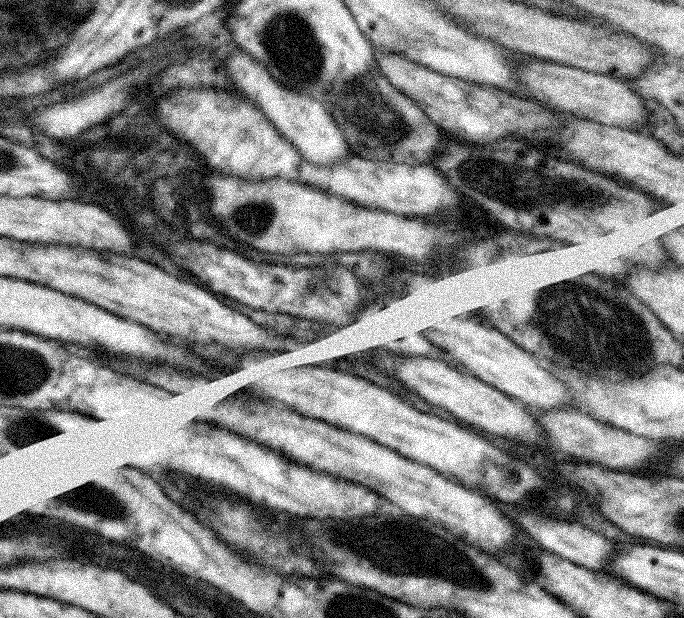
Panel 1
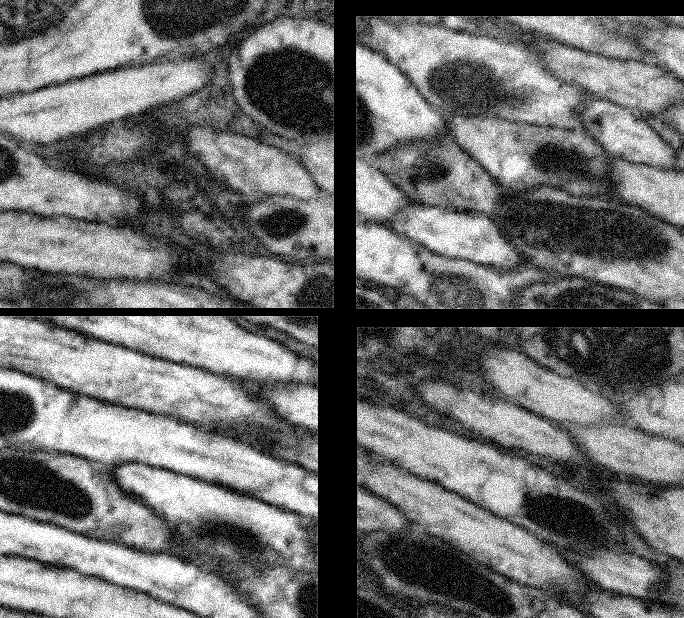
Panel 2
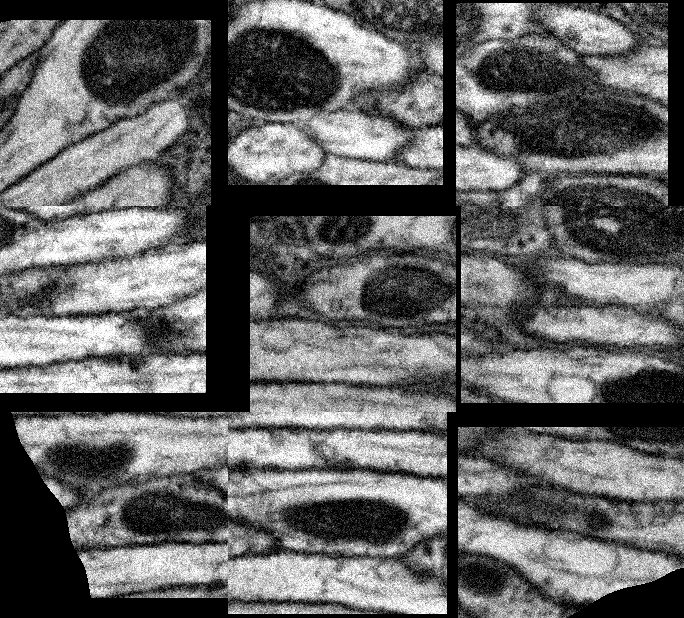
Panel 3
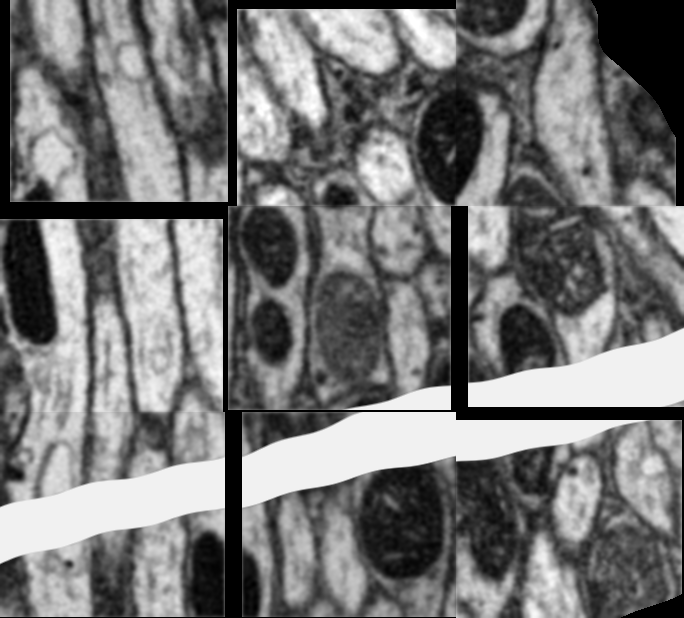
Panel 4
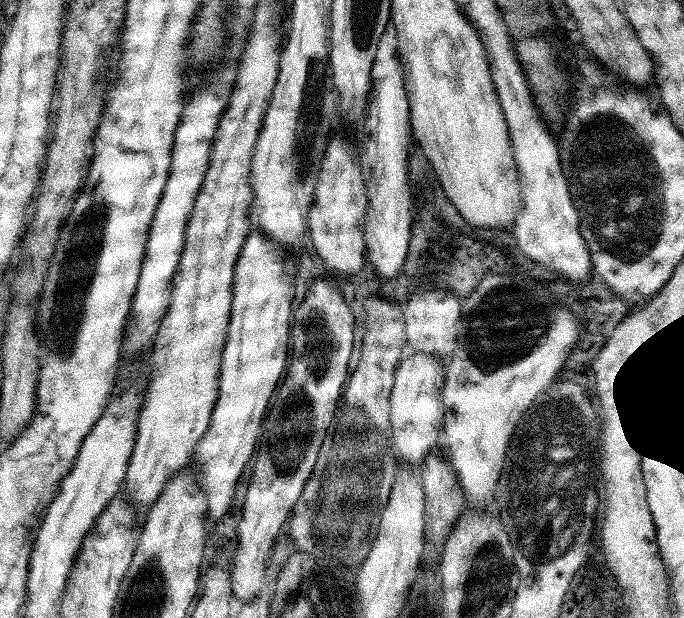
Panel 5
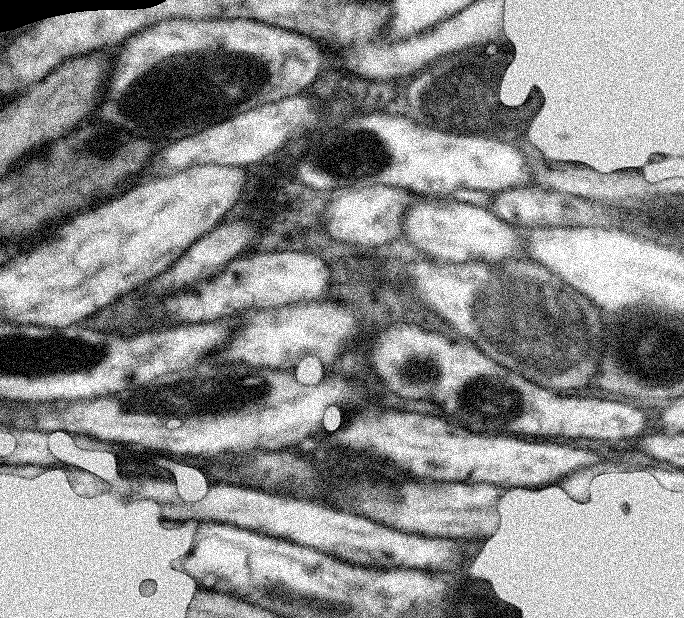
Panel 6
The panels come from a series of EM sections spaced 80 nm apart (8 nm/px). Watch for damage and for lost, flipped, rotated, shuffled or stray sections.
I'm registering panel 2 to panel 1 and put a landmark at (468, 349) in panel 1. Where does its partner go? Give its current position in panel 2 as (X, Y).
(472, 359)

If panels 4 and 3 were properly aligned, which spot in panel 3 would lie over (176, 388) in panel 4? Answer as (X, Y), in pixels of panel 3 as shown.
(498, 391)

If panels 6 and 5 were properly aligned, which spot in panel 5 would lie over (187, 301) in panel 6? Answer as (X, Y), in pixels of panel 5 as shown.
(386, 141)

